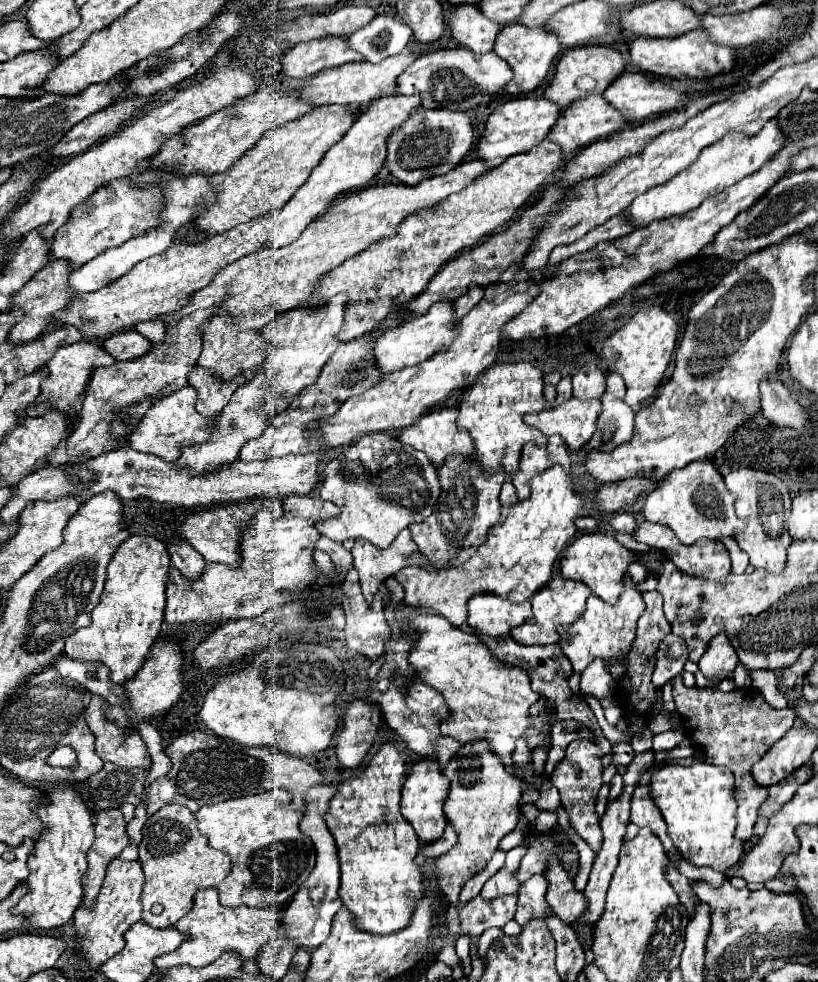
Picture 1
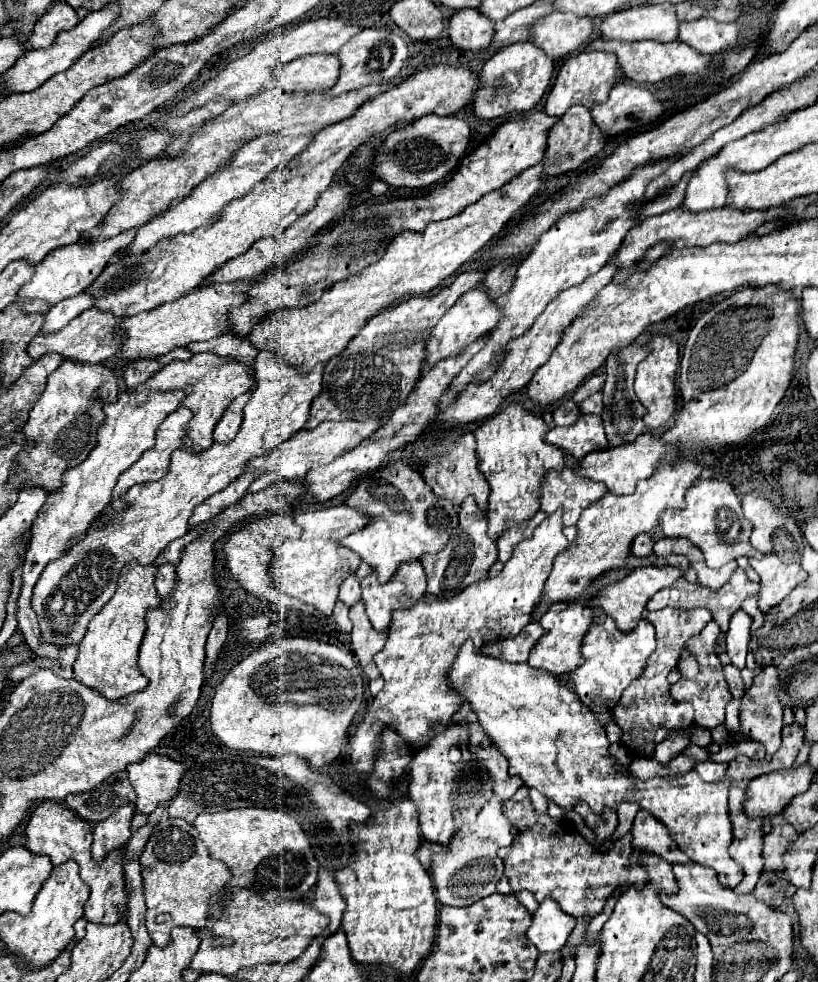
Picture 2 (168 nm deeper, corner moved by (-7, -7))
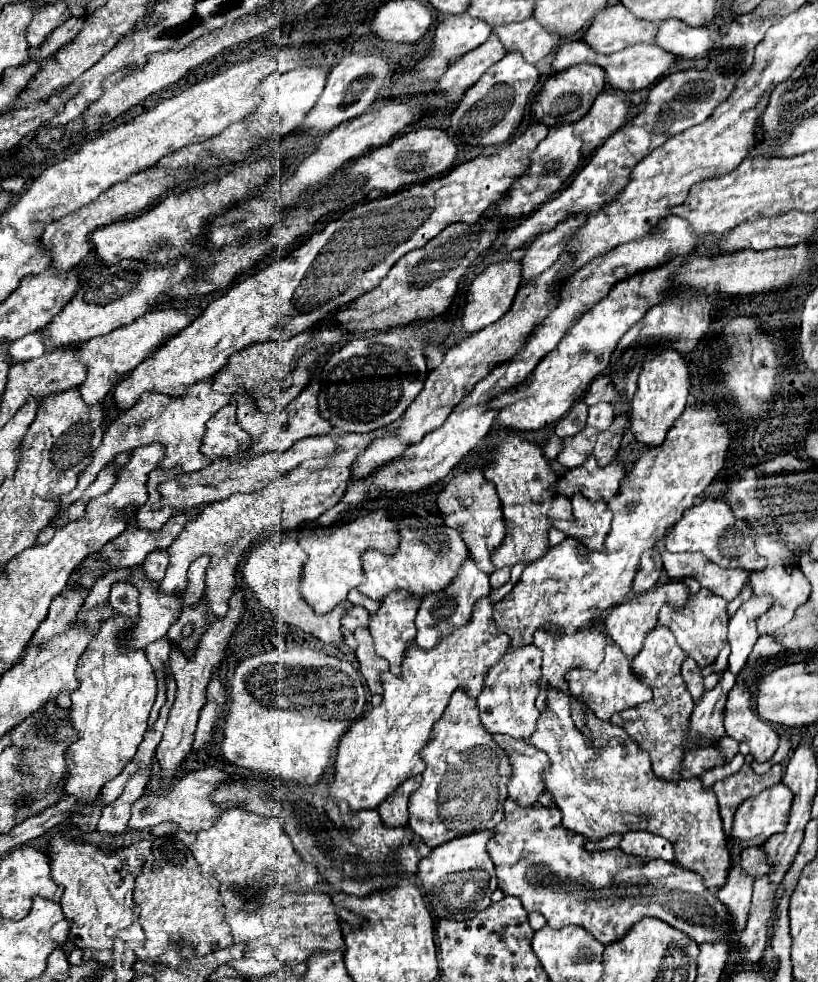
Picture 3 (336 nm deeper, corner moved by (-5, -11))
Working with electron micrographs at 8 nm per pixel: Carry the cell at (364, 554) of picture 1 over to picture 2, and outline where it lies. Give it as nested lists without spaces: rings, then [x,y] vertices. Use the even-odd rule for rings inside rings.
[[[407,560],[385,584],[381,584],[375,570],[371,570],[371,574],[361,580],[361,588],[373,628],[385,630],[391,620],[391,610],[407,608],[407,604],[415,604],[415,600],[425,594],[427,578],[419,560]]]

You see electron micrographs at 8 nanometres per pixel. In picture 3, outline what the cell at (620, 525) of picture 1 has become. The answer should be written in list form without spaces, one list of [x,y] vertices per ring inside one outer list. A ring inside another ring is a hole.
[[[651,548],[649,552],[645,552],[641,556],[641,562],[639,562],[639,568],[637,568],[637,576],[635,576],[633,586],[631,586],[633,592],[641,594],[641,592],[651,590],[659,582],[661,572],[663,572],[661,554],[659,554],[657,548]]]

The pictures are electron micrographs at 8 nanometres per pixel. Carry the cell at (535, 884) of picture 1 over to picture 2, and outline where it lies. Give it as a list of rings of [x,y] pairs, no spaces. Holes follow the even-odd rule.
[[[545,898],[533,912],[527,938],[537,946],[539,952],[561,950],[573,928],[575,918],[567,916],[553,898]]]

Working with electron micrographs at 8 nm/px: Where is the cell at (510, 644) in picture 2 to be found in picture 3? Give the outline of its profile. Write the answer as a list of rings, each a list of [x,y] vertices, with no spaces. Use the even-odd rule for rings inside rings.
[[[533,644],[529,648],[517,648],[517,652],[509,650],[499,660],[497,666],[493,666],[487,674],[485,688],[481,696],[477,698],[479,710],[481,710],[481,722],[491,734],[505,734],[515,740],[527,740],[537,726],[539,710],[535,706],[535,698],[539,694],[539,682],[541,682],[541,650]]]

